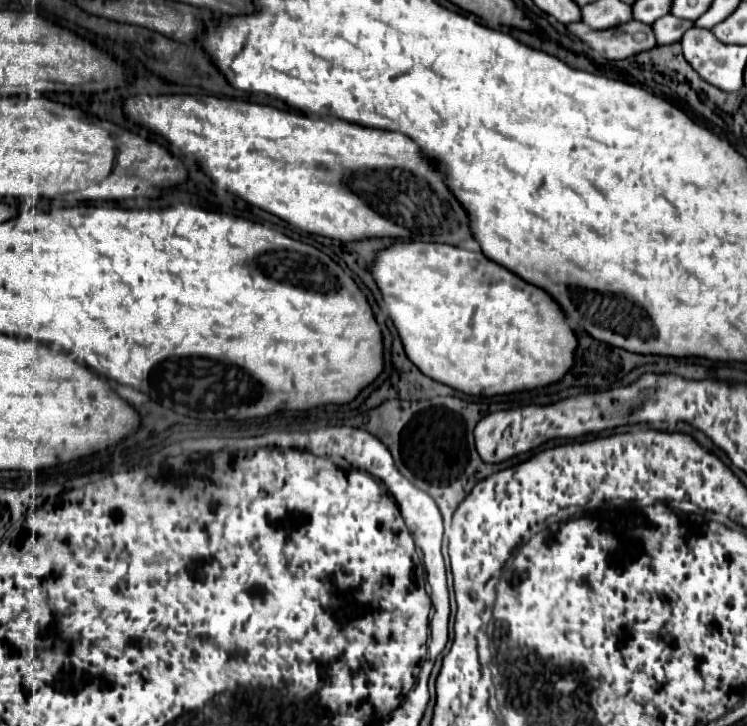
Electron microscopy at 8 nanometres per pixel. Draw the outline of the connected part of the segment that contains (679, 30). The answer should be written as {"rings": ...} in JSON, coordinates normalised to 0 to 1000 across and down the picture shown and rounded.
{"rings":[[[889,21],[878,32],[873,32],[878,62],[897,62],[913,54],[916,43],[921,43],[929,32],[918,26],[908,26],[902,21]]]}

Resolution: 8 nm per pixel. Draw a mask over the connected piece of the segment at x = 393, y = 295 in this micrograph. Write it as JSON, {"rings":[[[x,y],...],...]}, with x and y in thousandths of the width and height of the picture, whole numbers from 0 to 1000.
{"rings":[[[530,332],[527,337],[509,343],[501,351],[501,362],[498,362],[498,384],[503,387],[514,417],[519,420],[519,437],[525,439],[538,478],[544,483],[544,492],[576,522],[602,530],[610,539],[618,539],[624,544],[645,544],[645,547],[659,547],[659,544],[672,544],[672,541],[688,541],[688,539],[701,539],[701,536],[715,536],[715,533],[728,533],[739,525],[747,525],[768,500],[768,481],[771,481],[771,461],[768,456],[760,450],[750,423],[736,412],[734,404],[728,404],[726,398],[699,387],[693,379],[683,376],[677,368],[656,360],[653,354],[648,354],[645,348],[635,348],[635,346],[624,346],[616,340],[605,340],[605,337],[594,337],[594,335],[576,335],[576,332]]]}

